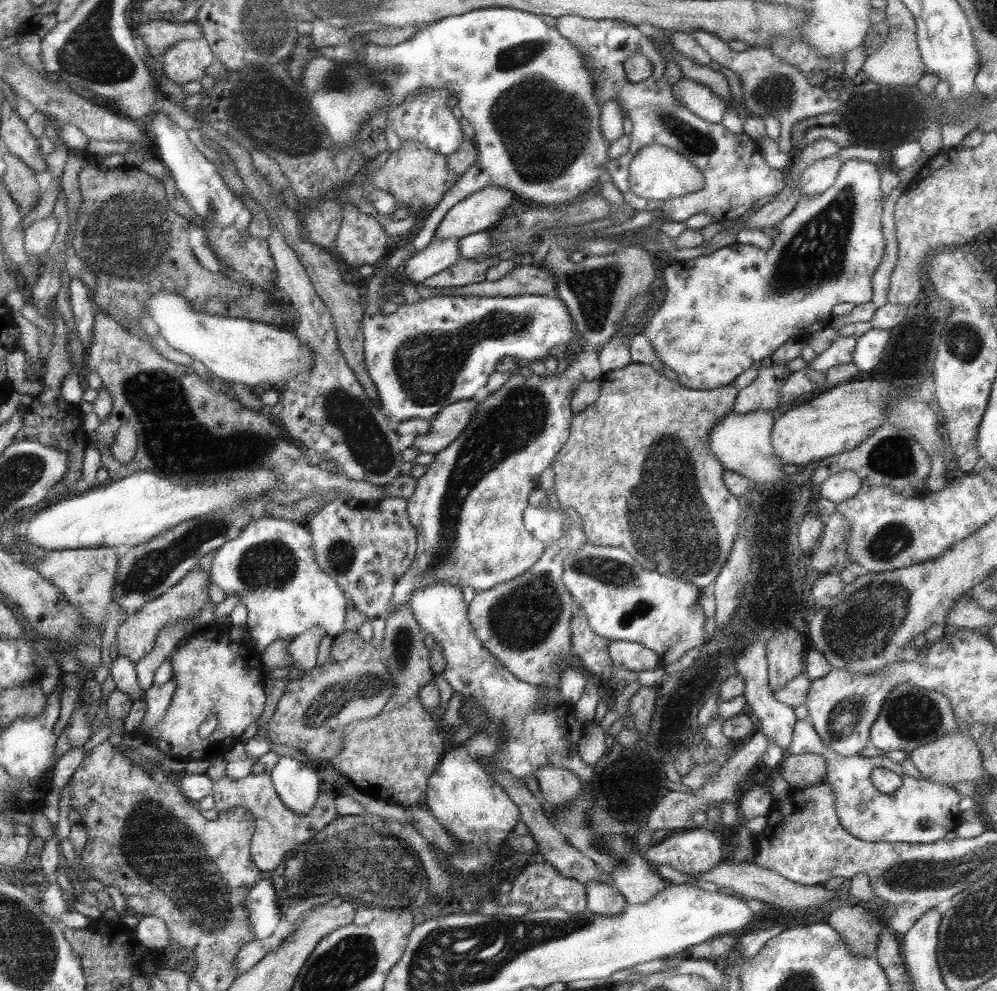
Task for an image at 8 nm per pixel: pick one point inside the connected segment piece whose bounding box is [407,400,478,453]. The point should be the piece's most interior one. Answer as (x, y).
(448, 423)

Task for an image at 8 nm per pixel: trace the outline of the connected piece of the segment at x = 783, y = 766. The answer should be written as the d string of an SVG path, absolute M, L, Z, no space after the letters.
M818 754L785 755L776 771L788 788L805 788L821 782L826 771L824 758Z

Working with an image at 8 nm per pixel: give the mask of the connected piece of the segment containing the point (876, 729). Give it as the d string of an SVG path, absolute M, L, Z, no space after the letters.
M906 684L896 686L883 701L879 715L875 717L868 732L868 740L883 752L902 750L909 753L915 748L929 744L948 732L960 730L953 718L947 698L938 692L911 688Z

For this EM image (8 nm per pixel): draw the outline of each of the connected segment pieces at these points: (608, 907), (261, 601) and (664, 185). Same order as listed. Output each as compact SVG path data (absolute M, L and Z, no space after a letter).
M602 880L584 884L586 909L597 916L617 916L626 907L624 898Z
M274 517L251 519L241 530L240 535L228 540L217 549L211 562L209 580L211 585L221 589L226 596L234 596L246 610L246 634L249 643L256 649L264 648L275 640L292 641L295 636L317 627L333 638L344 631L345 605L343 592L330 577L323 574L310 549L311 537L304 523Z
M651 144L642 148L629 164L629 185L632 193L651 200L669 200L699 190L704 183L703 175L685 157L675 150Z

